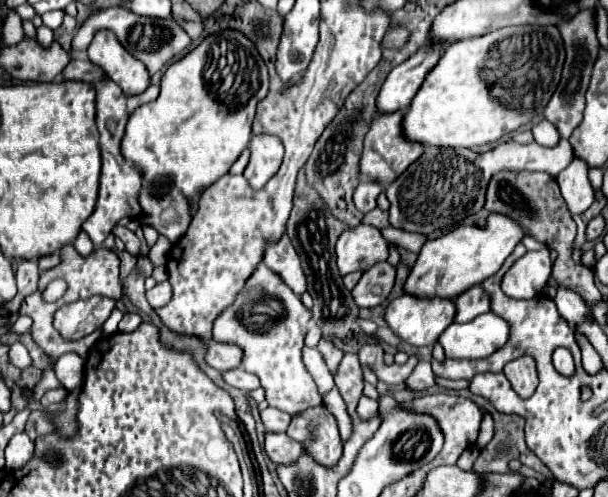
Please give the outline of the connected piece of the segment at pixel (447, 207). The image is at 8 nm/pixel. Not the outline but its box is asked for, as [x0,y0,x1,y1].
[385,139,573,235]

